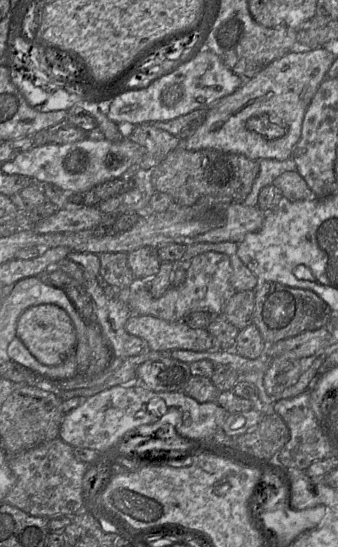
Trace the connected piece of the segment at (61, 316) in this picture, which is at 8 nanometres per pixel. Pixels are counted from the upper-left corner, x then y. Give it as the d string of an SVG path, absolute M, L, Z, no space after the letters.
M39 304L27 308L18 318L16 337L29 352L46 366L57 366L75 355L76 333L71 318L65 310L52 304Z

